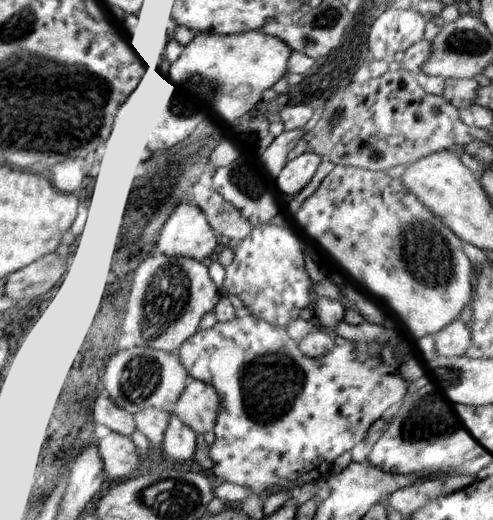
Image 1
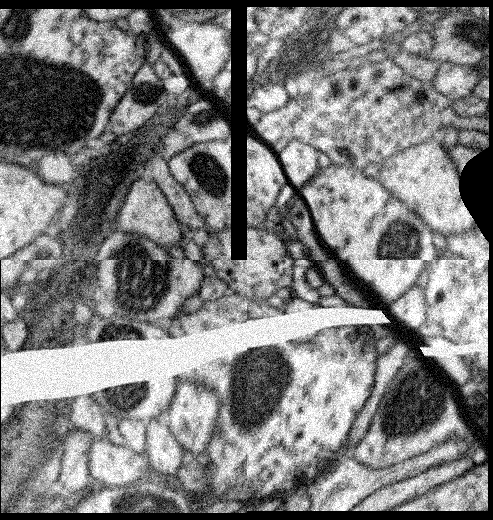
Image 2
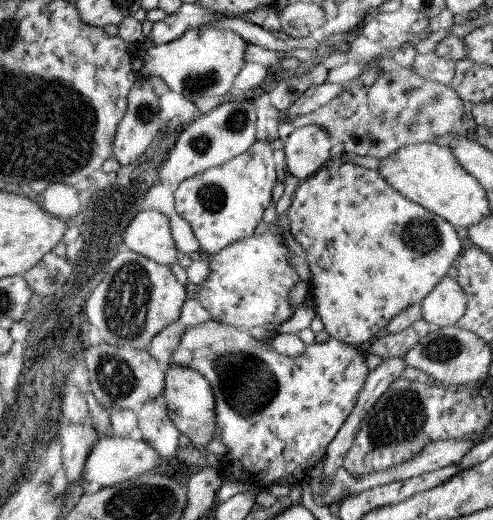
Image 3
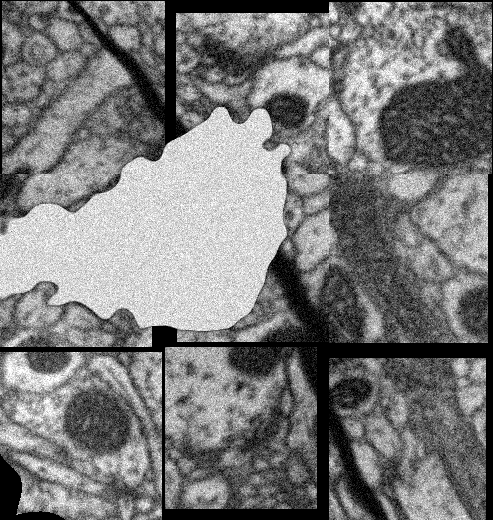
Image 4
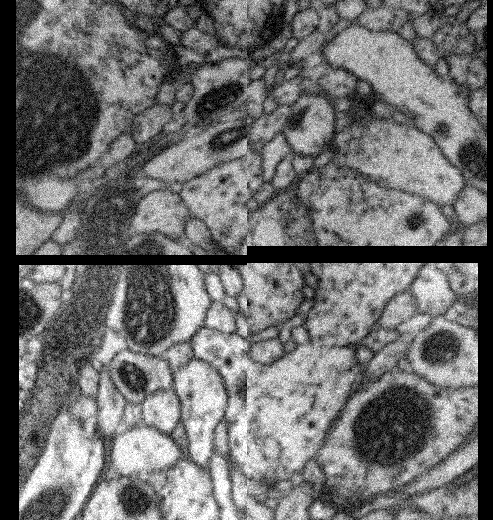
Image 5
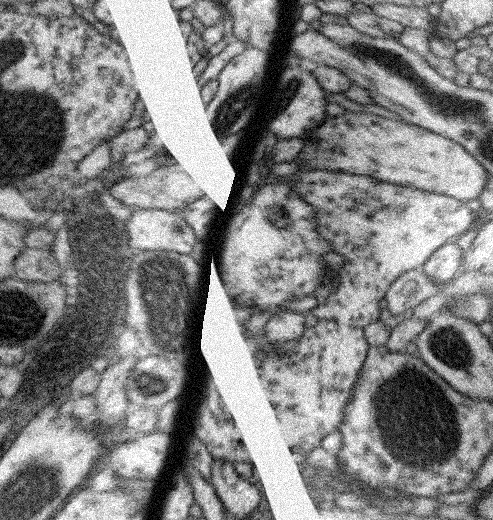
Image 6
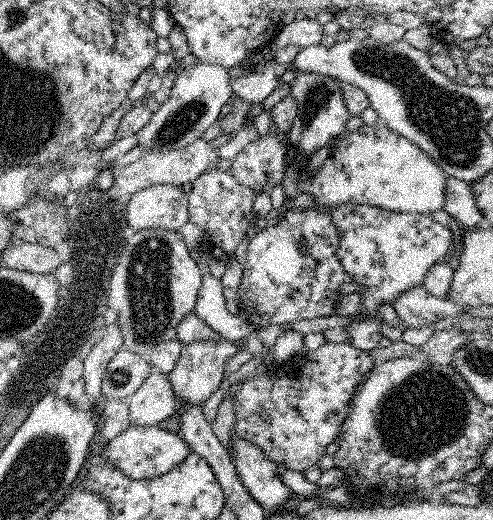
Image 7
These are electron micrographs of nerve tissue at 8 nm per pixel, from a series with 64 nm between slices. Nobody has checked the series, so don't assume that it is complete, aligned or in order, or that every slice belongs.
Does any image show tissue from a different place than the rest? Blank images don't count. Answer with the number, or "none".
none

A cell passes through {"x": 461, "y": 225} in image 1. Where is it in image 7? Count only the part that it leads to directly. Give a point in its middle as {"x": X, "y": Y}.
{"x": 370, "y": 166}

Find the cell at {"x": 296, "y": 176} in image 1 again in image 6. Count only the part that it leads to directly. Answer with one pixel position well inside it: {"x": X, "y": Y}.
{"x": 292, "y": 111}

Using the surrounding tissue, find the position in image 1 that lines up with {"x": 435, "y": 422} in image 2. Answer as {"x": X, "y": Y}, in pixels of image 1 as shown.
{"x": 453, "y": 435}

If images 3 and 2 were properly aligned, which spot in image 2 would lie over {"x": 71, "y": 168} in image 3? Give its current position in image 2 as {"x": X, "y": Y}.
{"x": 65, "y": 137}

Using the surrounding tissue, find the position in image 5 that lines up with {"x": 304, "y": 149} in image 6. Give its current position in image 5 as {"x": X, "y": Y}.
{"x": 319, "y": 156}

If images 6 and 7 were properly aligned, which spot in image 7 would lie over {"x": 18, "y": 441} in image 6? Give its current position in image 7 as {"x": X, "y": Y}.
{"x": 19, "y": 438}

